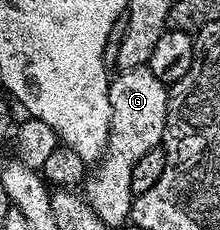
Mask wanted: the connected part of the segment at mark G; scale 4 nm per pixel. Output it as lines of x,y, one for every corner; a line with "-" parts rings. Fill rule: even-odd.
150,67
133,68
127,72
118,72
110,81
110,133
106,139
104,155
97,161
93,169
93,176
102,176
106,180
106,174
114,176
118,168
122,168
129,175
131,168
136,164
140,157
143,157
148,150
159,147
162,142
162,135
166,129
166,98
168,95
167,85
152,74

